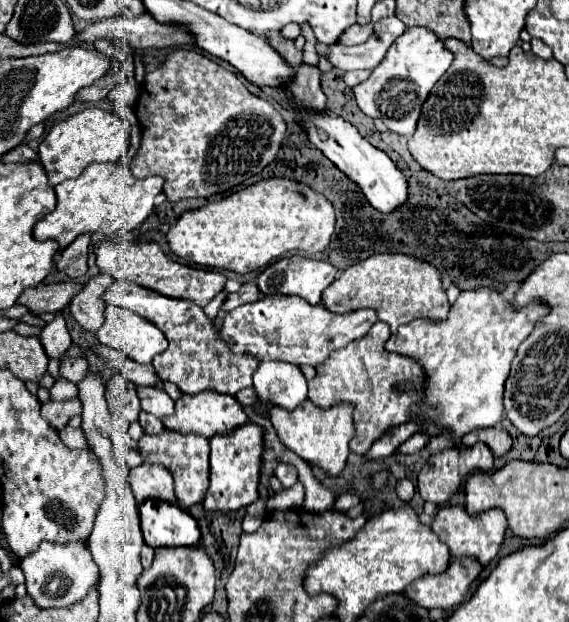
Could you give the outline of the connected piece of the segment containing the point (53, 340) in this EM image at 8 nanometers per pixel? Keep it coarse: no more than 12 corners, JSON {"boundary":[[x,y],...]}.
{"boundary":[[62,312],[44,326],[40,342],[50,358],[72,344]]}

